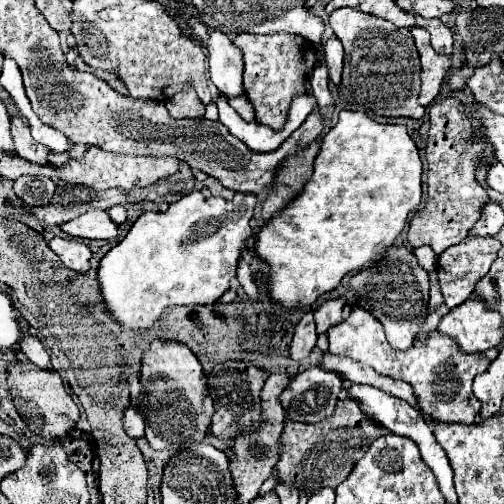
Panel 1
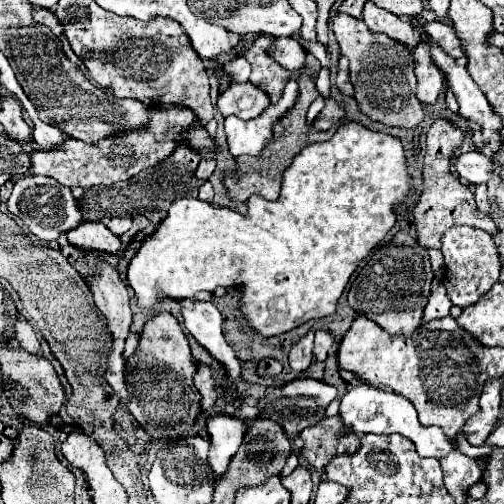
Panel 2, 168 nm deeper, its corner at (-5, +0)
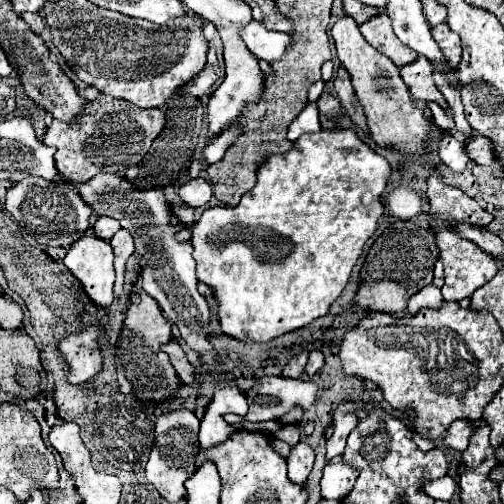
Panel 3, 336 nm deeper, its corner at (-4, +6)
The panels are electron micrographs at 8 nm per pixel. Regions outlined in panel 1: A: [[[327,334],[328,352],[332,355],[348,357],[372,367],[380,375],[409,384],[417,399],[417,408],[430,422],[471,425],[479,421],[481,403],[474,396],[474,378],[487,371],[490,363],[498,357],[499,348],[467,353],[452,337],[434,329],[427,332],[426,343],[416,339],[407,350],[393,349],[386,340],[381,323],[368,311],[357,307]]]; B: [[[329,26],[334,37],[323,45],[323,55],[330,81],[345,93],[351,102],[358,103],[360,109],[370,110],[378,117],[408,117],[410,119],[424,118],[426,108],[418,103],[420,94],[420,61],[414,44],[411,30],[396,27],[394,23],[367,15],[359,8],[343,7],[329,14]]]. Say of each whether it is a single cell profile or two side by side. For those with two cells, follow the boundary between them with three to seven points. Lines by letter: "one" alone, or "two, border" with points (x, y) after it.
A: one
B: two, border (335, 35), (343, 48), (340, 86)

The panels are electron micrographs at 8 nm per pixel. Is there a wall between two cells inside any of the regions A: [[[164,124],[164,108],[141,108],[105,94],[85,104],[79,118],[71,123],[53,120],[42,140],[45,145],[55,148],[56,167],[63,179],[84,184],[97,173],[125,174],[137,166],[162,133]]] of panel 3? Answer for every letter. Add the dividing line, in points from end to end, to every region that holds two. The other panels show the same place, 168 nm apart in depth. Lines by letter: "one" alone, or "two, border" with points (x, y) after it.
A: one

